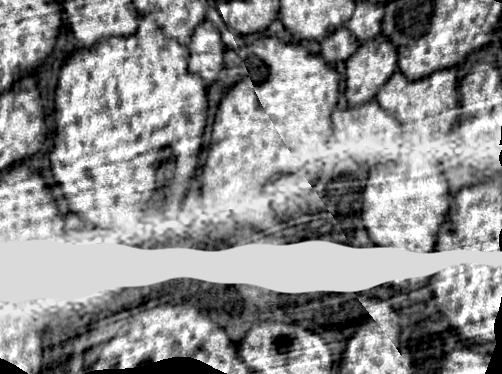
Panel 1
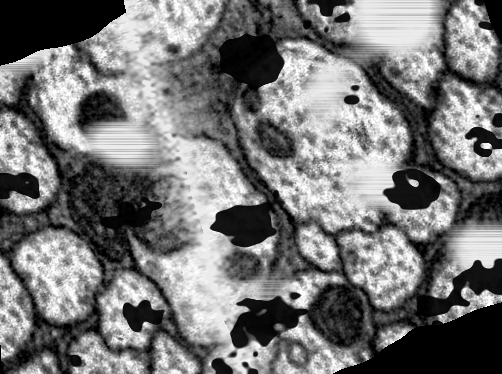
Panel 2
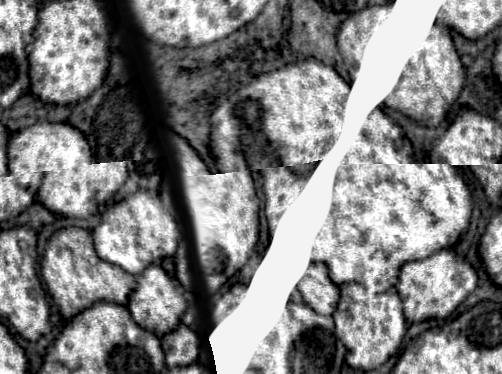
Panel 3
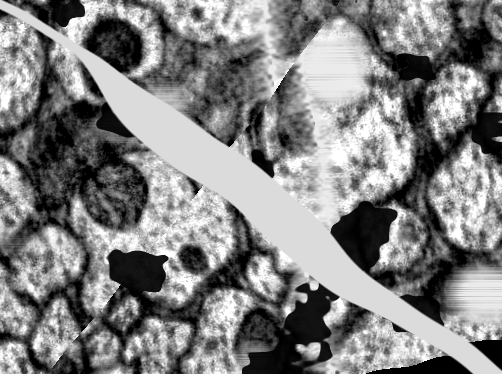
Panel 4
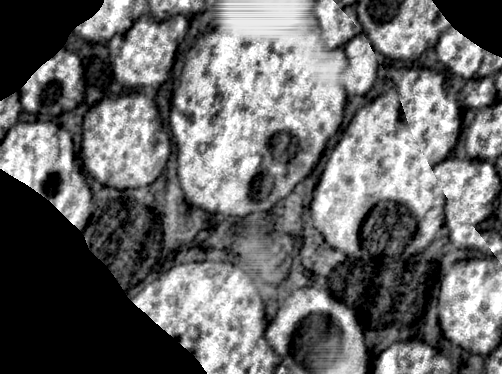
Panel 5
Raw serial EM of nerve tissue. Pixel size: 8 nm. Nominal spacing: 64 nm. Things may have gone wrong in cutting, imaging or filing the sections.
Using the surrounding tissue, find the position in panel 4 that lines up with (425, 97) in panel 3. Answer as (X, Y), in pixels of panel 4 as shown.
(416, 39)

